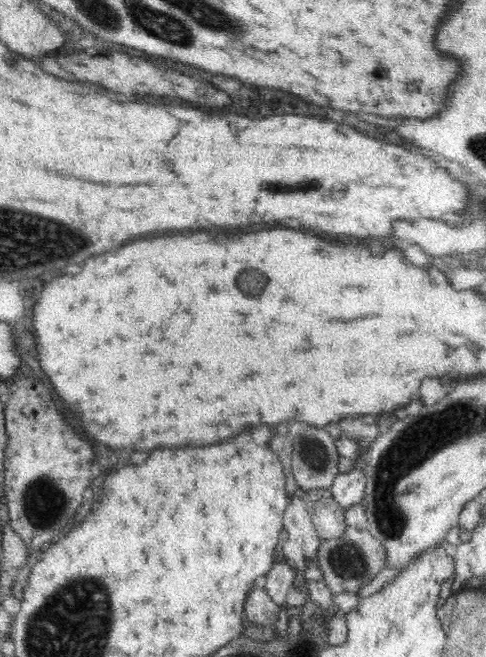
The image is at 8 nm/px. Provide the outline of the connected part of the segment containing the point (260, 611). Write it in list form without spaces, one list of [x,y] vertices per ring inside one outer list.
[[[253,587],[244,601],[244,616],[254,625],[275,624],[278,619],[279,604],[270,599],[268,592]]]

